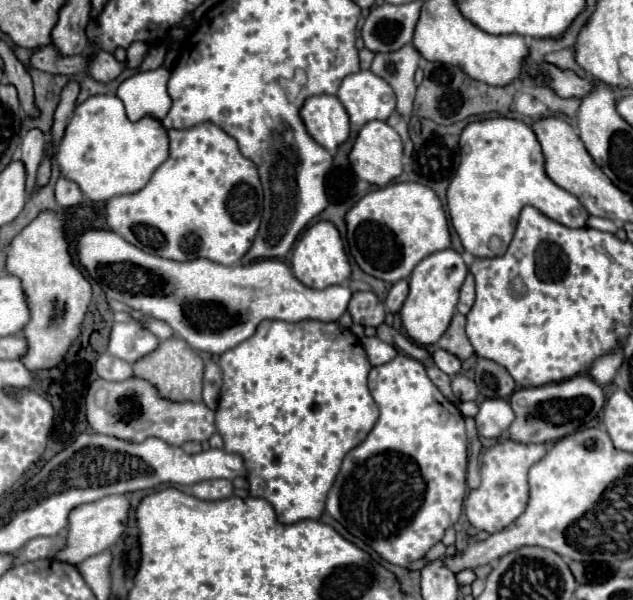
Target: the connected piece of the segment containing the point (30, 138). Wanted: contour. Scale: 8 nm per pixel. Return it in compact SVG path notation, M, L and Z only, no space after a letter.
M30 129L22 139L22 161L24 161L26 173L28 173L28 181L26 181L28 193L32 193L32 189L34 189L36 169L44 157L44 147L46 147L46 135L40 129Z

